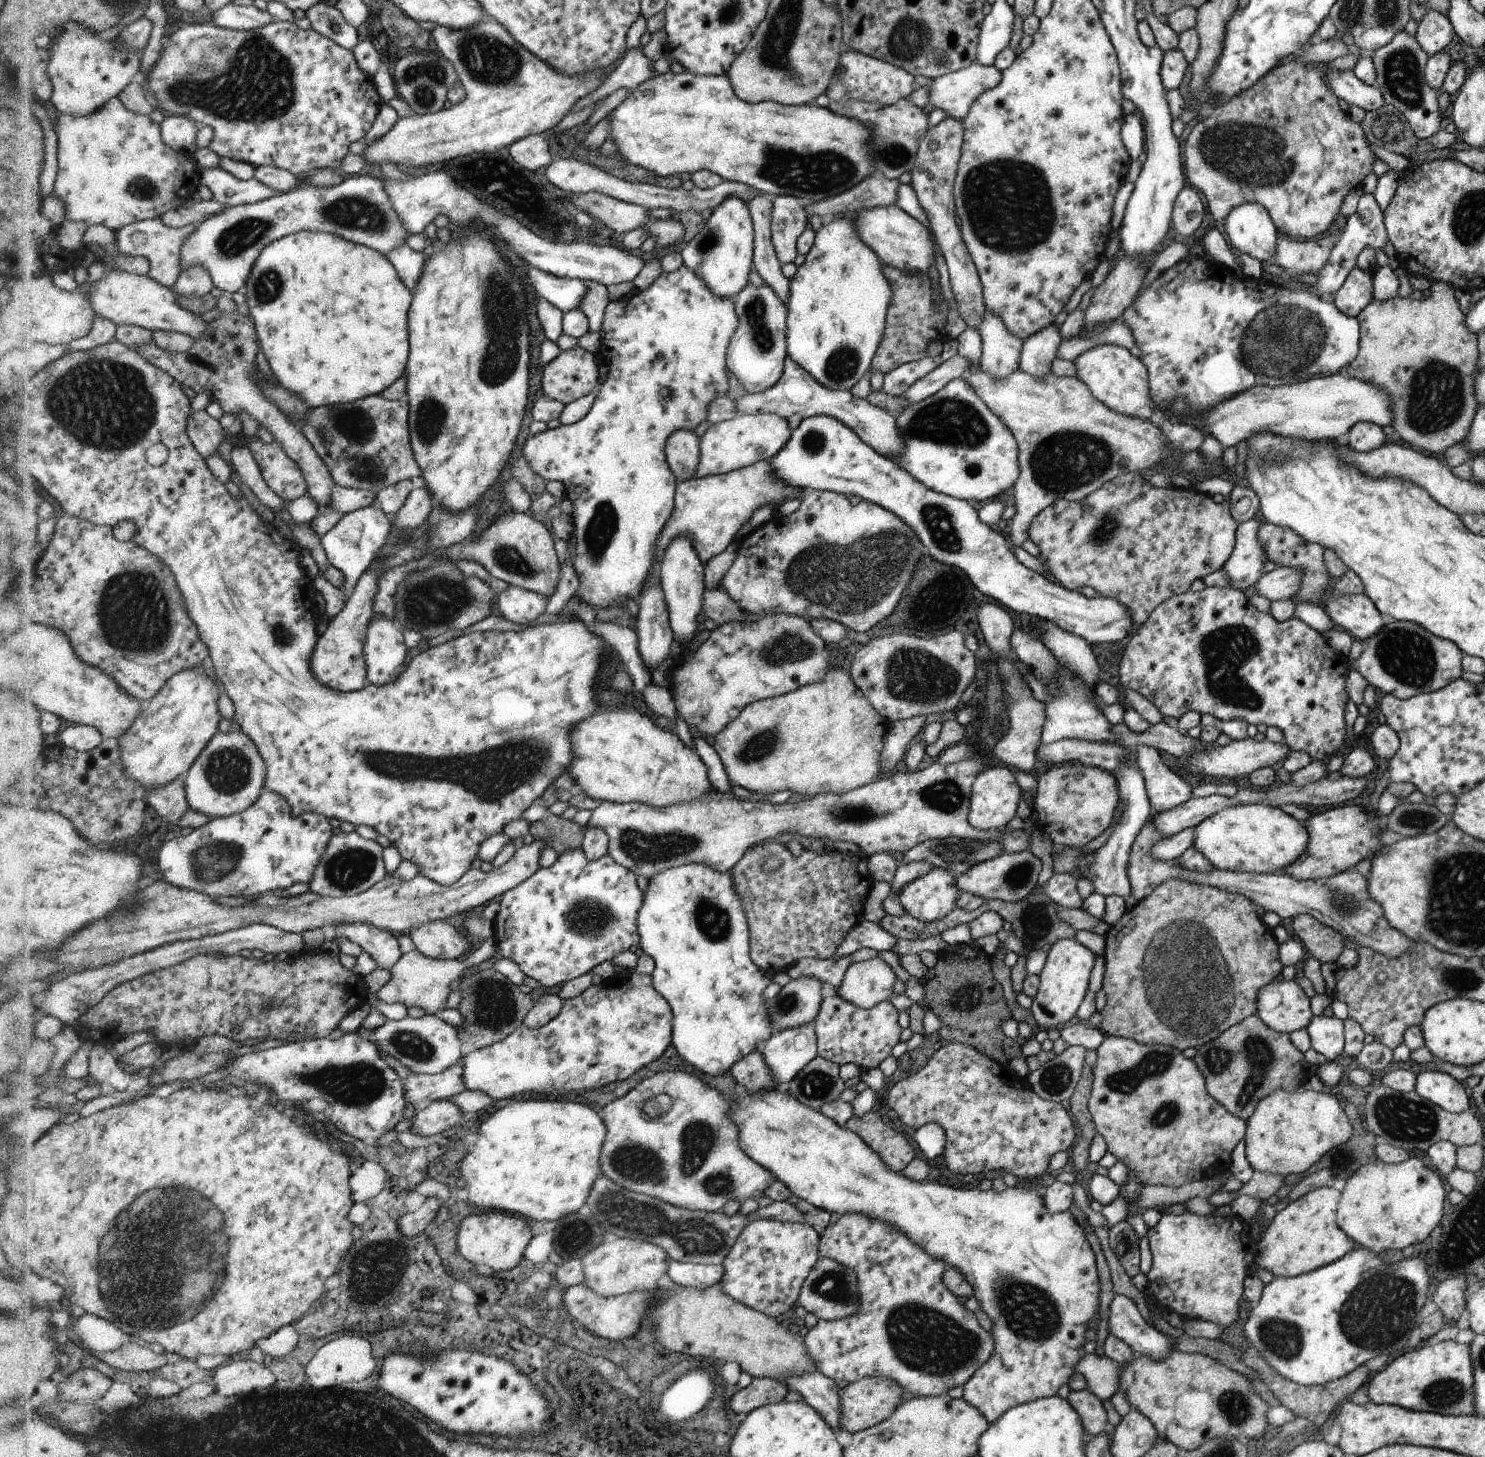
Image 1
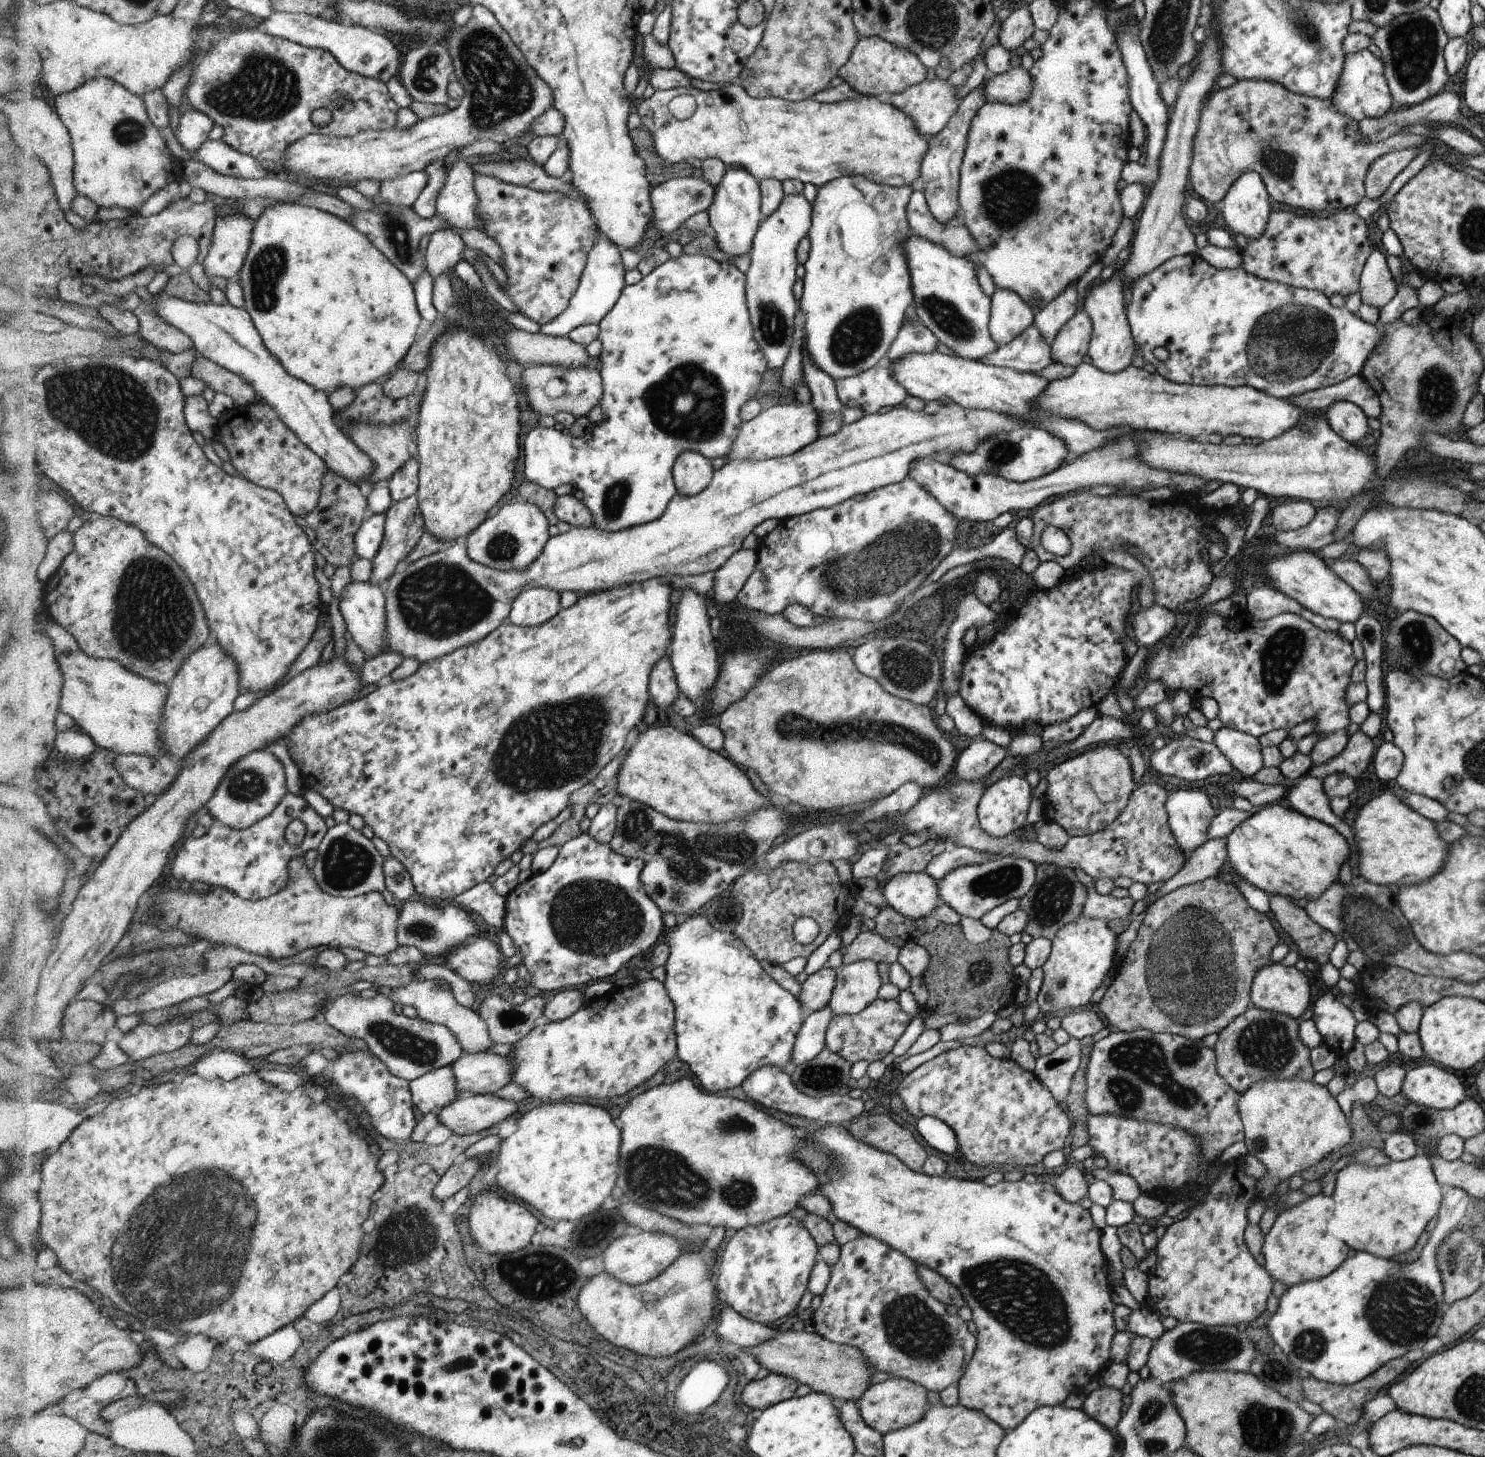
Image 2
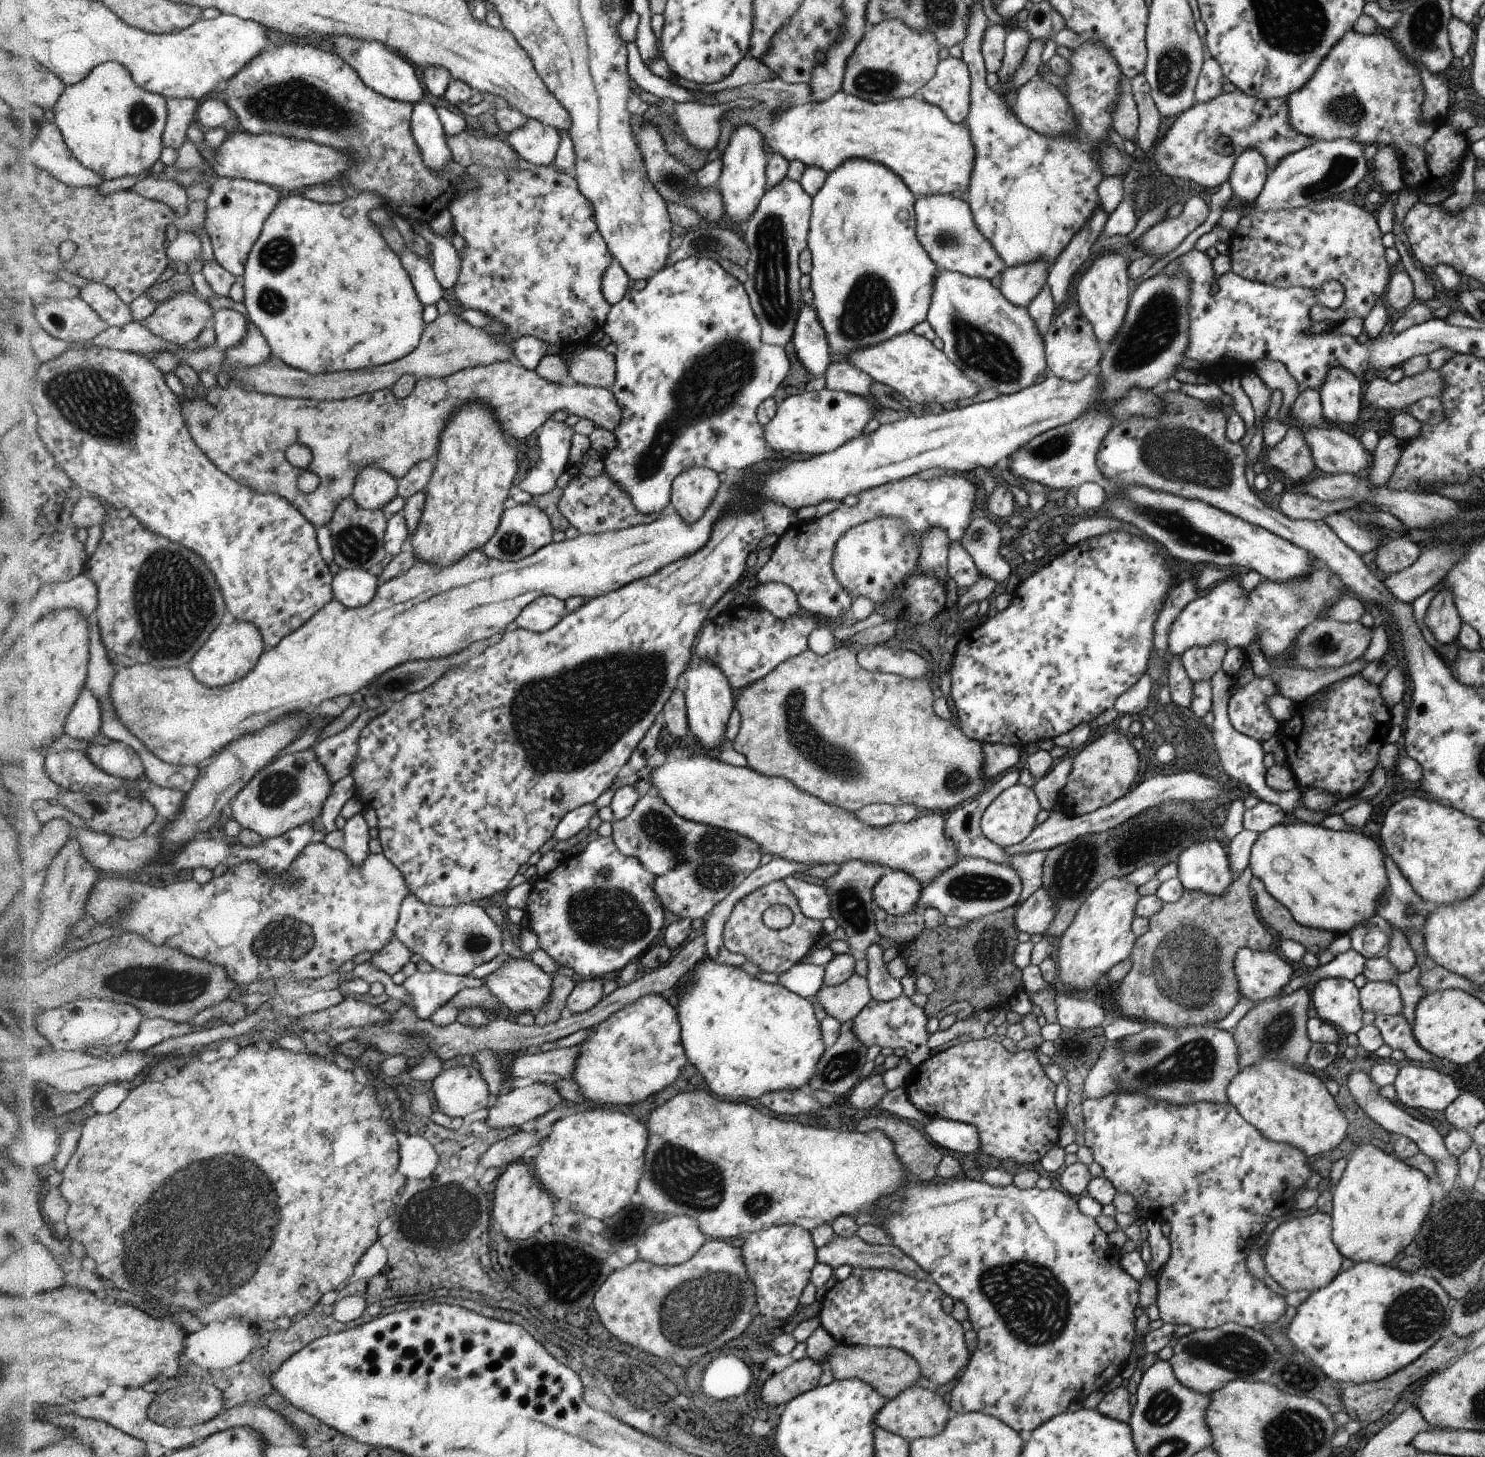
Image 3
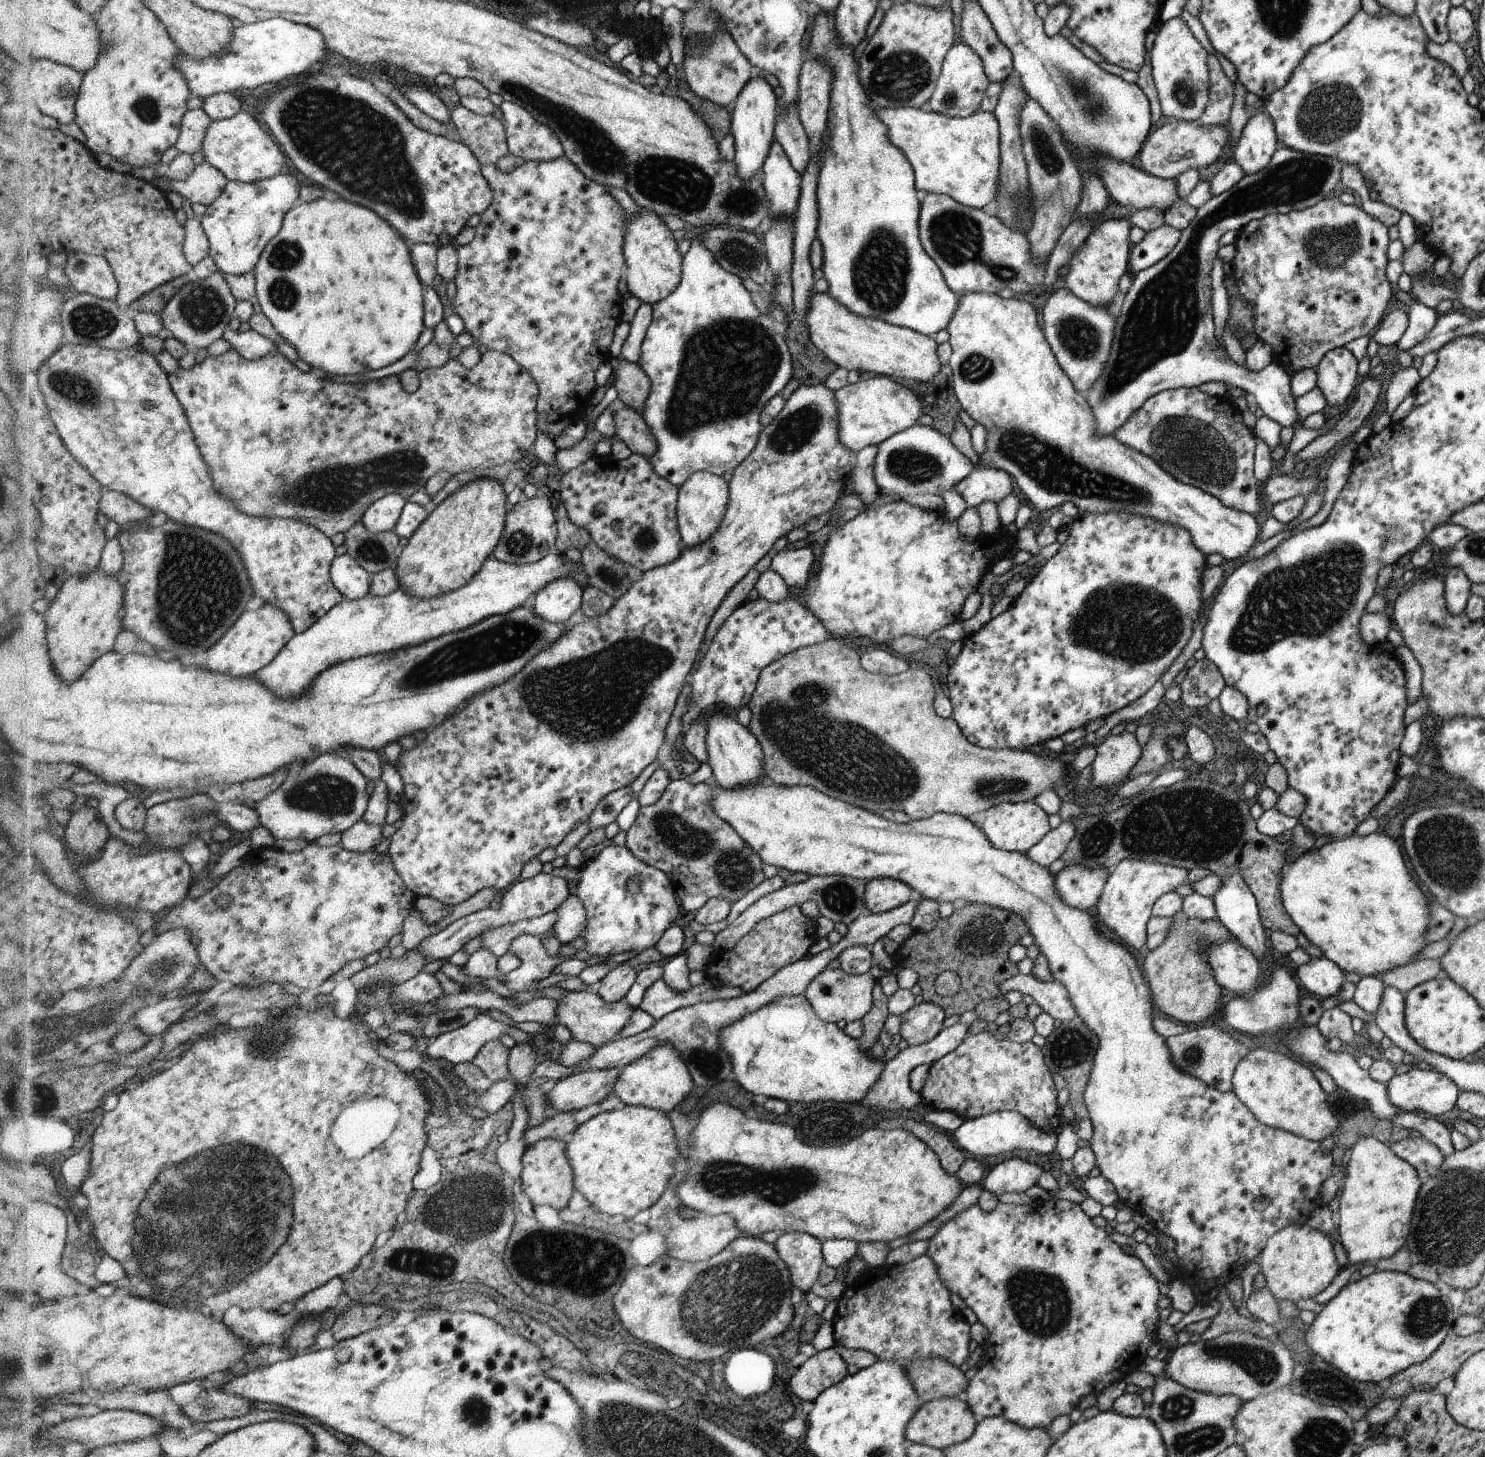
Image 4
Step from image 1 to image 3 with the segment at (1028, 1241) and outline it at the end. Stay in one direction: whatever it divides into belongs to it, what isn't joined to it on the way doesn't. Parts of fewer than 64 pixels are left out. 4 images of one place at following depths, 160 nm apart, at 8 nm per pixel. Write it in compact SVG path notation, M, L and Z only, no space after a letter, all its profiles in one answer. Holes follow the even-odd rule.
M907 1177L902 1184L902 1187L889 1195L890 1200L885 1203L885 1208L894 1214L882 1227L891 1236L893 1244L925 1270L933 1281L942 1287L944 1293L966 1305L969 1320L977 1334L978 1345L973 1357L970 1358L970 1364L951 1391L949 1405L952 1414L984 1413L1002 1419L1018 1432L1020 1430L1033 1432L1051 1418L1065 1413L1072 1400L1076 1400L1082 1394L1088 1396L1092 1392L1101 1391L1114 1376L1120 1374L1122 1364L1128 1362L1136 1338L1134 1310L1140 1302L1140 1290L1138 1290L1140 1281L1136 1282L1136 1279L1121 1267L1118 1262L1119 1250L1108 1244L1108 1236L1104 1238L1104 1232L1098 1228L1092 1217L1082 1216L1076 1198L1053 1187L1048 1190L1041 1190L1038 1187L1020 1190L1014 1184L1007 1187L991 1187L984 1181L972 1182L968 1179L949 1179L948 1184L922 1184L920 1180Z

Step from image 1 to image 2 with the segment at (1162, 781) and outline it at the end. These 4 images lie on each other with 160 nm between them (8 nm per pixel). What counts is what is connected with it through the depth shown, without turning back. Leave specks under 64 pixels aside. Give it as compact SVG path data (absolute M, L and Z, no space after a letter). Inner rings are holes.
M1182 789L1169 793L1165 807L1172 836L1186 863L1198 846L1208 842L1214 809L1205 791Z

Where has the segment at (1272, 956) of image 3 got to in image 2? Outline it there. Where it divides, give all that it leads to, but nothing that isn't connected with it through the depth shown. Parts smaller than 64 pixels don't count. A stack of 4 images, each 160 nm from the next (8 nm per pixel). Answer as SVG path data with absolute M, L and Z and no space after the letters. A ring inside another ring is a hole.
M1270 963L1261 966L1253 976L1250 996L1252 1004L1259 1009L1284 1013L1300 1021L1300 1015L1310 1004L1310 987L1306 975L1296 967Z

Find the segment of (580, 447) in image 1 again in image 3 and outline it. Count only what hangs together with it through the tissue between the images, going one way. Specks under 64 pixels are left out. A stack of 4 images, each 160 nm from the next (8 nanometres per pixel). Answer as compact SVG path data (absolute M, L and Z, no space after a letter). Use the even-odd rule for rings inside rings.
M688 257L687 259L675 262L664 270L658 271L651 279L647 280L646 287L641 291L633 288L626 293L626 296L616 304L612 305L608 318L605 320L603 330L616 346L618 351L615 356L617 366L615 383L610 387L613 395L617 398L618 406L621 407L621 421L615 430L616 448L613 448L607 455L604 455L603 465L609 472L609 477L627 490L631 501L641 513L665 512L670 507L672 500L673 482L684 473L685 470L694 467L706 467L716 471L718 474L726 470L744 471L755 462L762 459L770 459L773 452L765 439L763 426L758 422L757 410L760 404L774 392L786 376L791 367L790 359L785 347L766 343L762 335L761 323L758 322L756 312L753 310L749 299L749 293L745 285L739 282L734 276L726 273L720 263L712 259L700 257ZM546 421L537 434L540 459L529 470L526 479L519 484L518 491L524 490L536 496L549 493L556 487L556 479L566 472L574 432L566 421Z

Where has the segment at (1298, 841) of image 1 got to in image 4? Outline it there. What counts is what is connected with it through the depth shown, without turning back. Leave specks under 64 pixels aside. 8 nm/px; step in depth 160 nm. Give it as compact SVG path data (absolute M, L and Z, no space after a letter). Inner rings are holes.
M1373 832L1368 836L1354 836L1349 839L1340 839L1338 842L1326 843L1317 850L1310 850L1307 853L1303 853L1298 859L1294 861L1287 861L1283 867L1283 879L1281 882L1281 895L1284 908L1286 912L1291 916L1291 919L1298 926L1300 932L1304 933L1306 938L1318 946L1322 951L1324 958L1331 960L1334 964L1337 964L1345 973L1356 972L1358 976L1364 977L1377 977L1384 972L1390 972L1394 968L1400 968L1400 966L1406 966L1410 962L1414 962L1419 958L1419 954L1432 942L1429 942L1428 933L1431 923L1431 902L1424 892L1420 889L1420 886L1414 881L1414 878L1410 876L1408 872L1408 866L1406 866L1406 860L1404 860L1404 854L1398 843L1393 837L1385 834L1378 834Z

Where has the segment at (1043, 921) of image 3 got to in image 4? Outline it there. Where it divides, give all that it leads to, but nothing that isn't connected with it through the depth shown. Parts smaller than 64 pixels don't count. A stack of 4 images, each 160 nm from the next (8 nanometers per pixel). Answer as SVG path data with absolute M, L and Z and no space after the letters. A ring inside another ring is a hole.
M1080 863L1064 867L1055 878L1055 891L1061 901L1071 907L1093 911L1101 900L1104 882L1108 880L1111 869L1098 865L1087 868Z

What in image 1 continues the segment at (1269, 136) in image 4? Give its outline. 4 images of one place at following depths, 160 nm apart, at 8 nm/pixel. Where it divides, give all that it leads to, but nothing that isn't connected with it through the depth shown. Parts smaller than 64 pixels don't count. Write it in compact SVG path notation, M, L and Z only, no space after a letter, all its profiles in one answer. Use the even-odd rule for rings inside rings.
M1243 202L1228 213L1220 227L1236 250L1260 262L1273 262L1279 232L1266 207L1255 202Z

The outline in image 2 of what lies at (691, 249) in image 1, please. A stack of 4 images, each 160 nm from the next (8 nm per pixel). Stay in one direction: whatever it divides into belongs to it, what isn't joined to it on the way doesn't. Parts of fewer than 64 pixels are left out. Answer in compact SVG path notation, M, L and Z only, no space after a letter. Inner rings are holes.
M743 166L729 167L715 186L712 204L707 210L709 214L710 231L715 242L730 258L734 260L737 254L748 253L752 249L760 218L760 189L756 177Z

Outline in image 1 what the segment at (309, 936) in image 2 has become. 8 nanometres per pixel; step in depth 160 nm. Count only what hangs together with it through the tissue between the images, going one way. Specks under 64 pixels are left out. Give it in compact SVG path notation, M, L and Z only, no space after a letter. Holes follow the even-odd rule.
M369 922L336 923L333 928L328 928L327 934L335 939L346 938L358 944L378 963L379 972L390 971L401 958L398 935Z

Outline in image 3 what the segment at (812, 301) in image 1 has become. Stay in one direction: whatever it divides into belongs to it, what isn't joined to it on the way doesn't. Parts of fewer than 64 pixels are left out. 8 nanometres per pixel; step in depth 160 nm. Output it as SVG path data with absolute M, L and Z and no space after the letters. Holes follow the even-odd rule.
M851 158L846 166L838 166L838 170L830 172L818 194L813 196L809 230L813 260L810 273L810 289L814 294L812 306L824 327L834 361L841 362L850 353L881 344L927 320L940 269L925 247L920 246L920 238L916 235L912 191L901 175L881 162Z

